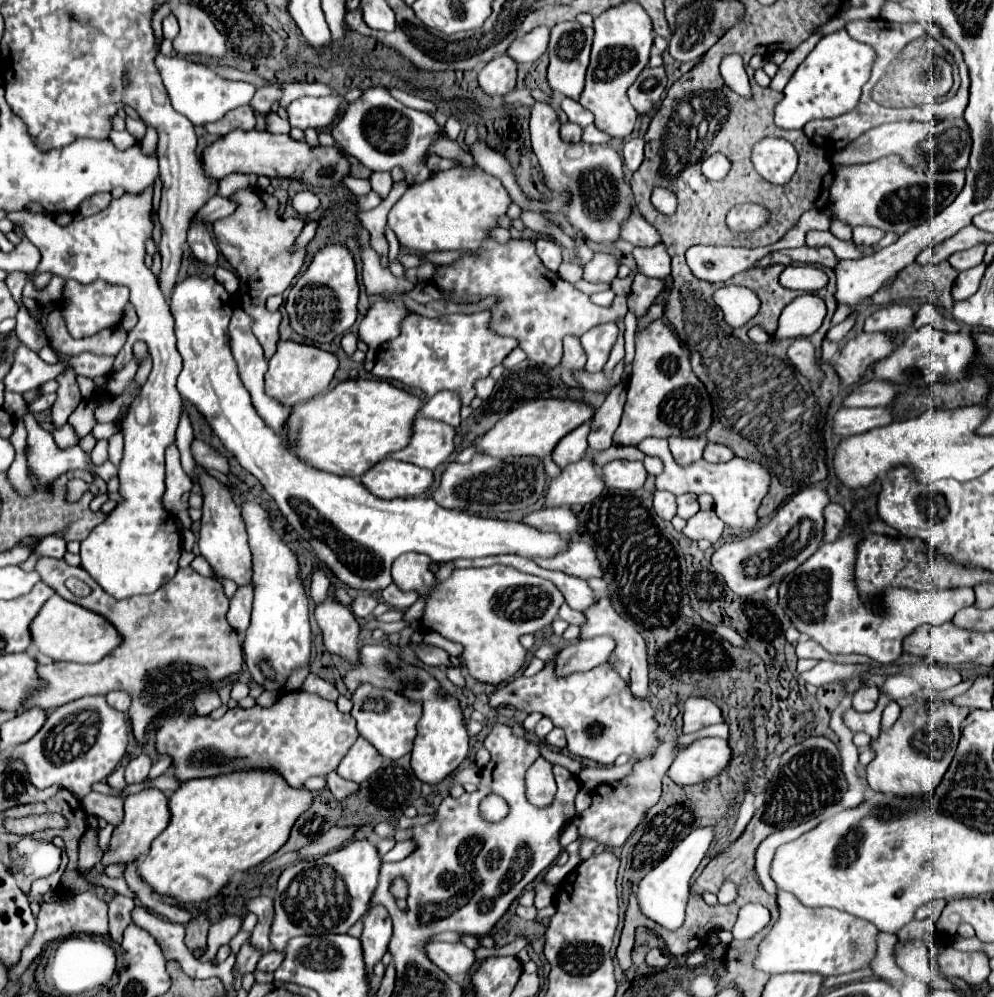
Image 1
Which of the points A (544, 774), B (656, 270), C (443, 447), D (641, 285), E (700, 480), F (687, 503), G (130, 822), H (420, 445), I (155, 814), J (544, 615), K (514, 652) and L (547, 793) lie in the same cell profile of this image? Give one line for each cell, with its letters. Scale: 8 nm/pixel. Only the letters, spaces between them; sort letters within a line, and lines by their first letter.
A L
B
C H
D
E
F
G I
J K

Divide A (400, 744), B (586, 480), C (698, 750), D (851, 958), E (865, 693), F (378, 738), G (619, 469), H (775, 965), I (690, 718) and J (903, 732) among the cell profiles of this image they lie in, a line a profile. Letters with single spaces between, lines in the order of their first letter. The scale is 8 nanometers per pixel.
A F
B
C
D H
E
G
I
J

